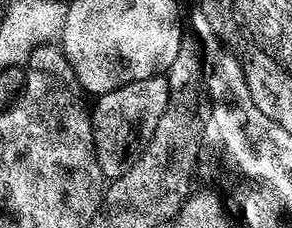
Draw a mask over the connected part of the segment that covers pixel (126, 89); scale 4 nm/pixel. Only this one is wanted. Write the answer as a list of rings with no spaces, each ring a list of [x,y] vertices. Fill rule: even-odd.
[[[152,75],[143,81],[131,81],[131,85],[123,85],[96,96],[94,103],[97,104],[91,107],[95,157],[106,180],[123,177],[123,173],[135,165],[151,141],[151,133],[155,133],[155,125],[159,125],[163,109],[167,109],[168,96],[169,80],[165,75]]]

